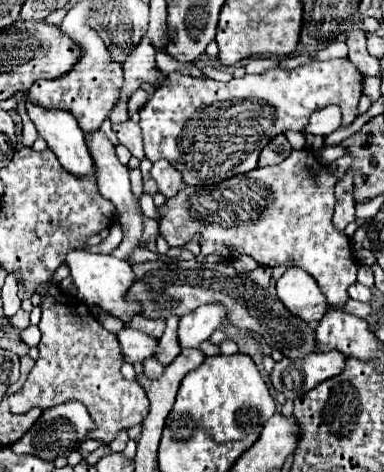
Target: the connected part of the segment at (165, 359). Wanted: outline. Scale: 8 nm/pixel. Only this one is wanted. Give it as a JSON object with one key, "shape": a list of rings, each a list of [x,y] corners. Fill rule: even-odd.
{"shape":[[[171,316],[165,320],[167,326],[165,326],[165,332],[163,336],[159,338],[159,350],[157,350],[157,360],[165,366],[169,366],[175,356],[181,352],[181,346],[179,346],[179,340],[177,340],[177,326],[179,326],[179,318],[177,316]]]}

